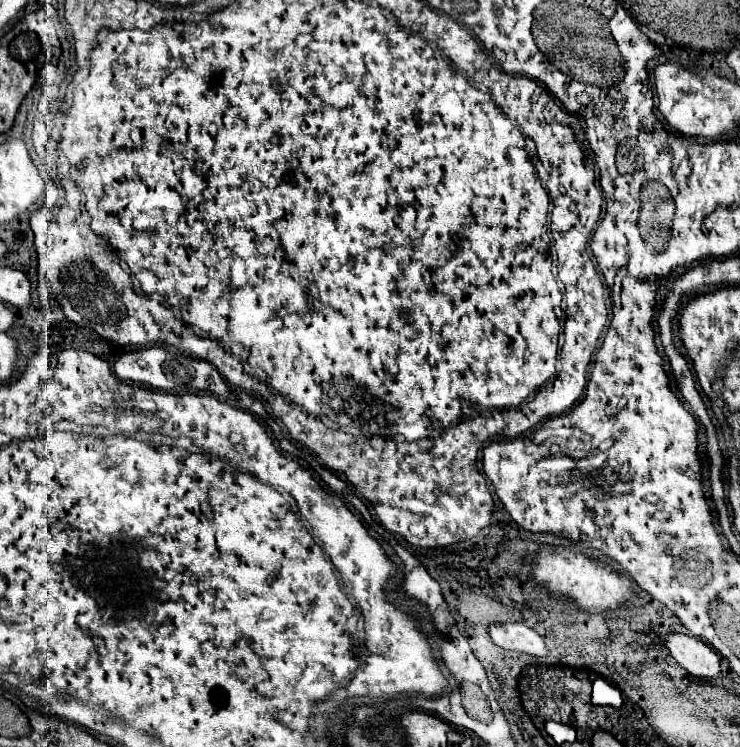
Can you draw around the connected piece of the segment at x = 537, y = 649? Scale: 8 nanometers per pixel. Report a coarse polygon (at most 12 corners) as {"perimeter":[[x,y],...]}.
{"perimeter":[[522,623],[490,625],[492,641],[534,659],[548,649]]}

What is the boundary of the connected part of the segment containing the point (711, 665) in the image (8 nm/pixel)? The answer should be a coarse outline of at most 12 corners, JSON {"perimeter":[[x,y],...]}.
{"perimeter":[[670,633],[666,647],[696,677],[718,677],[720,655],[698,637]]}

